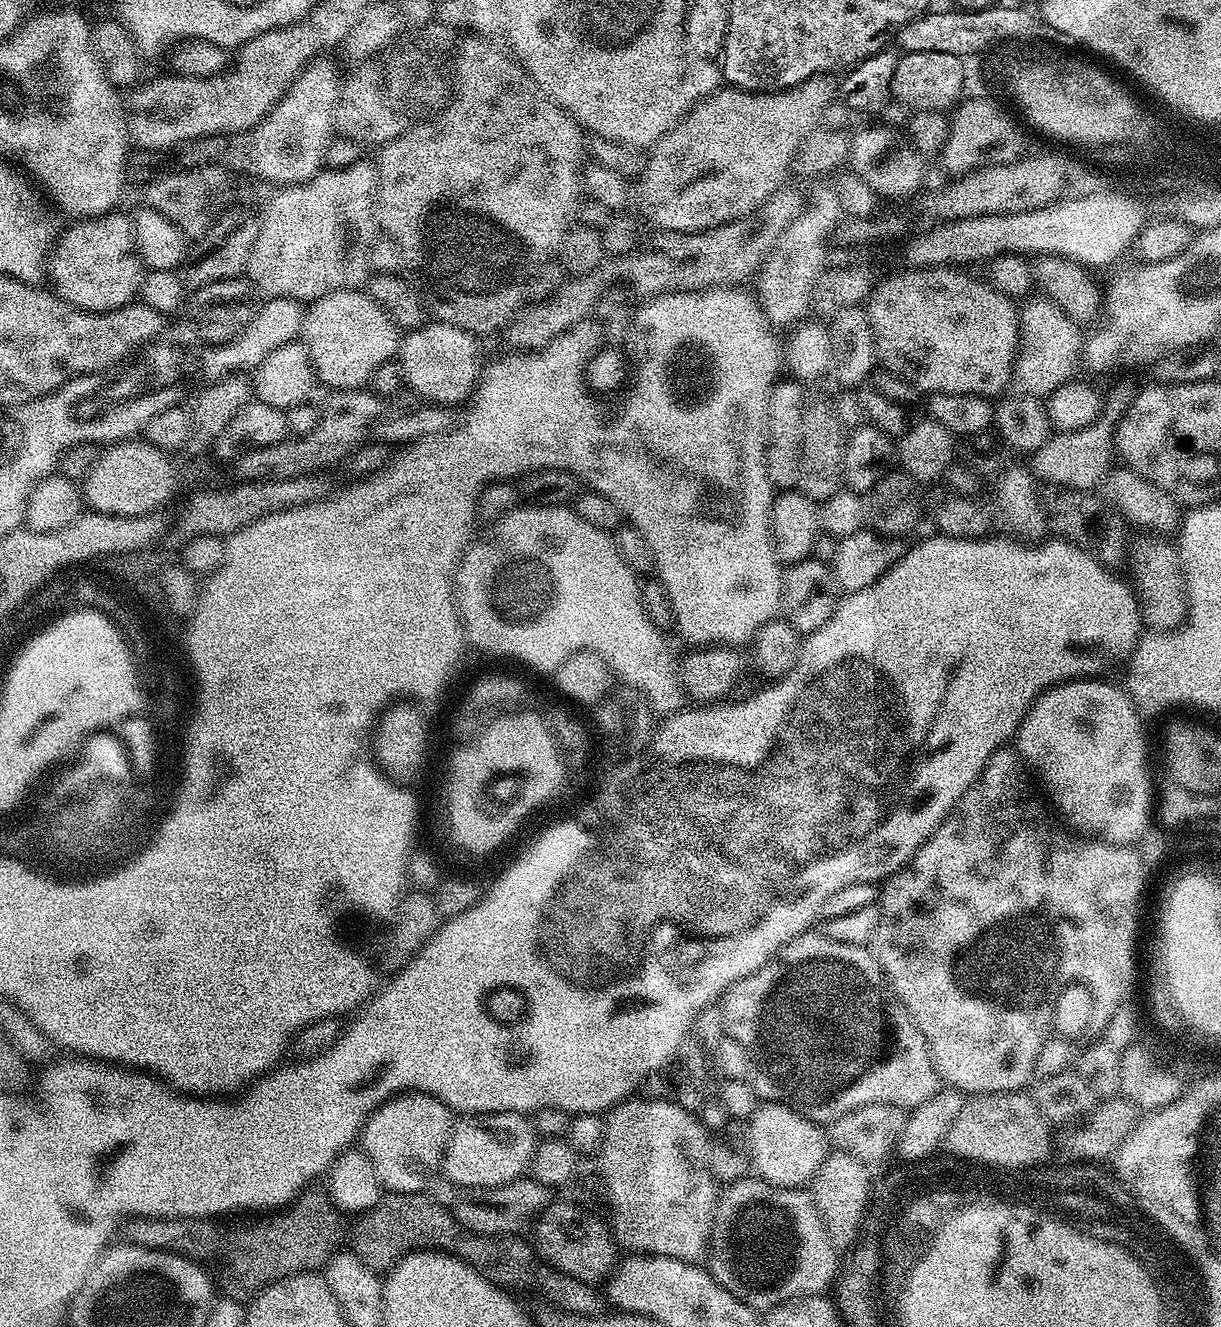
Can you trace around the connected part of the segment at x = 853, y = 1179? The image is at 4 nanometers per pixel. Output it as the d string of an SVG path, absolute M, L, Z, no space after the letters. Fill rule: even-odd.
M832 1150L825 1155L822 1166L818 1166L818 1170L812 1175L812 1201L826 1226L826 1234L830 1234L830 1242L838 1250L851 1249L861 1235L874 1185L871 1179L868 1181L868 1168L869 1165L859 1156Z

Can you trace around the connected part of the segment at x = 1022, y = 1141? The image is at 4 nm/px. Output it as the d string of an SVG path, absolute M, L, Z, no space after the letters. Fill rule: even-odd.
M1024 1090L990 1093L969 1099L950 1126L946 1137L947 1151L962 1160L1007 1170L1043 1165L1052 1152L1052 1136L1048 1133L1050 1124L1035 1099L1026 1093Z

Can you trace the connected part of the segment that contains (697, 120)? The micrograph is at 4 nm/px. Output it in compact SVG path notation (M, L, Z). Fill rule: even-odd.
M831 75L812 76L806 82L802 82L793 88L786 88L783 92L744 92L740 88L721 86L708 96L705 96L699 104L693 104L686 115L681 118L667 134L647 149L648 161L644 164L644 173L640 176L640 204L644 207L644 216L652 224L657 224L660 232L705 232L708 228L717 228L723 224L729 224L731 220L737 220L743 216L749 216L754 209L762 206L770 194L785 187L787 176L790 176L792 160L798 154L806 134L818 126L822 114L832 105L838 96L837 81Z

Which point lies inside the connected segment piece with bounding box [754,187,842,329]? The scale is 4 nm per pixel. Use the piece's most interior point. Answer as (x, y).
(784, 284)

